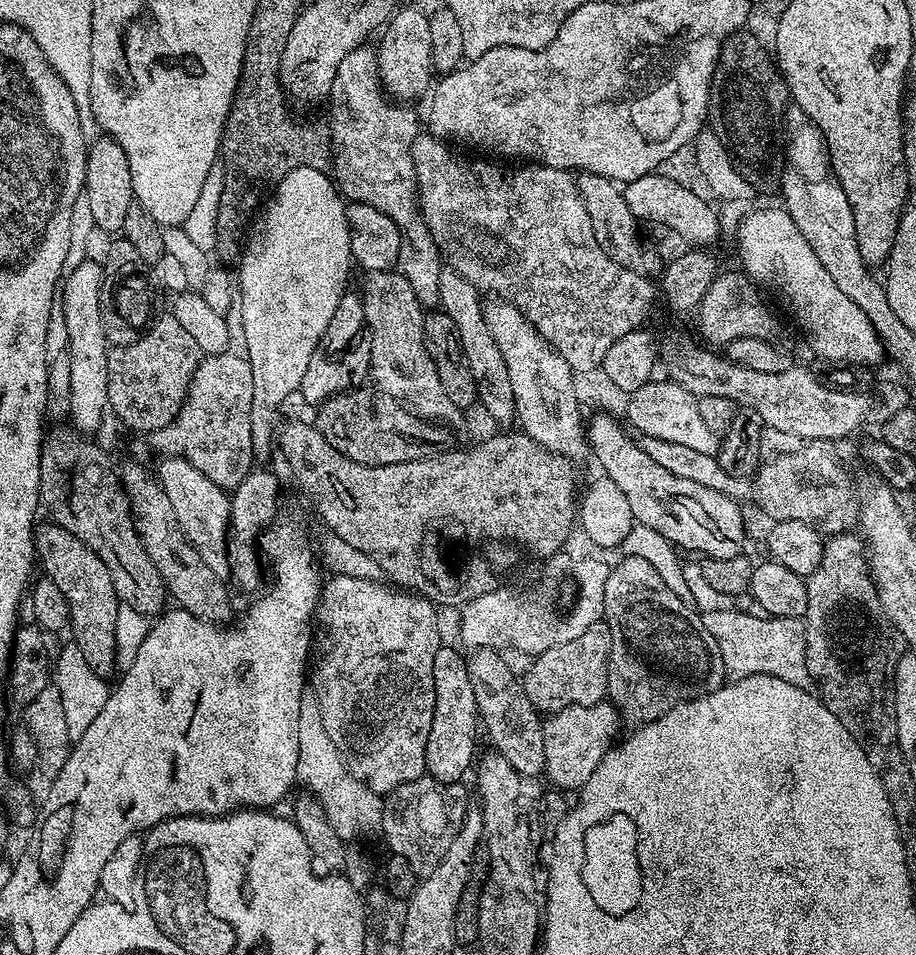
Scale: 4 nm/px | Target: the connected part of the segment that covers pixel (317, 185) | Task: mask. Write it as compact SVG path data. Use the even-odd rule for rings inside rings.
M295 168L290 170L280 180L271 193L270 199L263 205L262 211L252 220L250 231L246 236L246 243L238 257L238 310L242 314L242 326L246 338L246 350L250 354L250 370L254 374L254 402L250 410L250 422L252 423L252 450L257 457L268 456L274 452L274 428L272 432L272 419L280 408L280 403L288 395L299 393L302 374L306 374L306 366L310 366L310 357L318 346L318 338L322 338L322 330L326 330L330 318L334 318L334 310L338 310L338 302L344 297L348 284L348 271L354 268L352 251L350 250L350 230L348 229L348 213L345 201L336 187L333 177L328 172L319 172L313 168Z

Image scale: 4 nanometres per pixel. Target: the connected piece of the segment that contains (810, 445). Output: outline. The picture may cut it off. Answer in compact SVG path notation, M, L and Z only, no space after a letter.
M814 440L805 443L804 451L794 454L778 454L765 459L757 468L754 477L754 500L760 503L760 508L769 516L769 521L789 519L791 521L808 523L821 534L835 534L855 529L858 524L858 492L852 488L852 480L848 472L840 468L840 460L836 457L835 443L827 440Z

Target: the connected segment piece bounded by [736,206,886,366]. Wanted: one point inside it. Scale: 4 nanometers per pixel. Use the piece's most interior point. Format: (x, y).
(772, 251)

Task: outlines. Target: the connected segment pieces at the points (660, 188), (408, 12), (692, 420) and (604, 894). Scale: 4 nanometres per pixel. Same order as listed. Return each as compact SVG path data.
M655 172L629 181L623 187L626 204L639 221L650 220L678 234L692 246L710 246L720 234L720 220L715 210L692 189L665 173Z
M419 6L400 8L391 13L383 29L376 61L380 67L380 83L387 95L396 102L416 102L420 95L427 93L434 84L432 67L432 46L430 44L429 13Z
M659 378L642 385L637 392L631 393L628 400L627 423L637 428L637 433L650 438L662 438L670 442L678 442L681 446L690 446L702 454L716 456L720 450L721 437L714 434L702 422L702 414L698 414L698 399L684 389L679 382L667 384Z
M614 814L603 824L595 824L584 836L582 882L590 890L590 898L598 902L606 914L621 916L638 906L642 898L642 870L638 862L638 830L626 814Z

